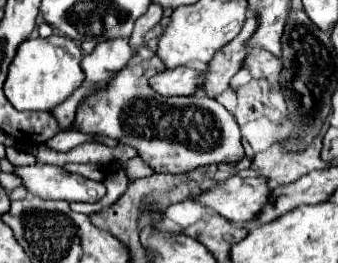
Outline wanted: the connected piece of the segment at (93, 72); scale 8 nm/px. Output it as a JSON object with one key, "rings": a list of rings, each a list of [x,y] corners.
{"rings":[[[108,39],[106,43],[98,43],[96,49],[82,59],[82,69],[86,73],[88,83],[102,83],[112,77],[112,73],[120,71],[136,51],[130,47],[128,39]]]}

